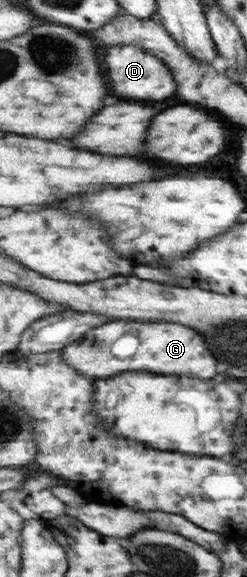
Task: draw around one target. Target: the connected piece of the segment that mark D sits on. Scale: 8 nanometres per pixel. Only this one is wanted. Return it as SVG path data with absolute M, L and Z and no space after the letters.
M116 45L106 51L105 62L109 70L111 93L135 101L163 101L177 91L175 74L161 58L147 52L138 45Z

